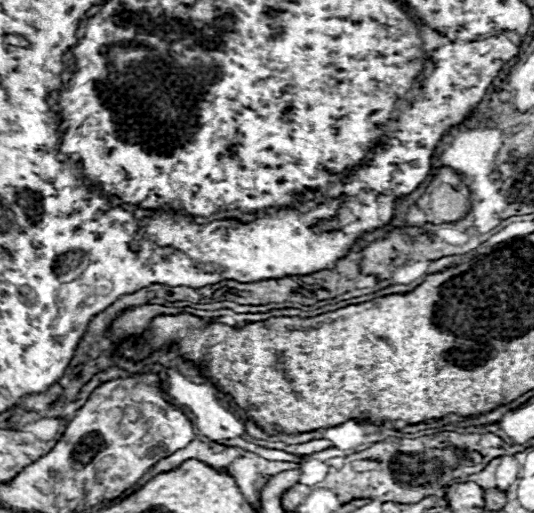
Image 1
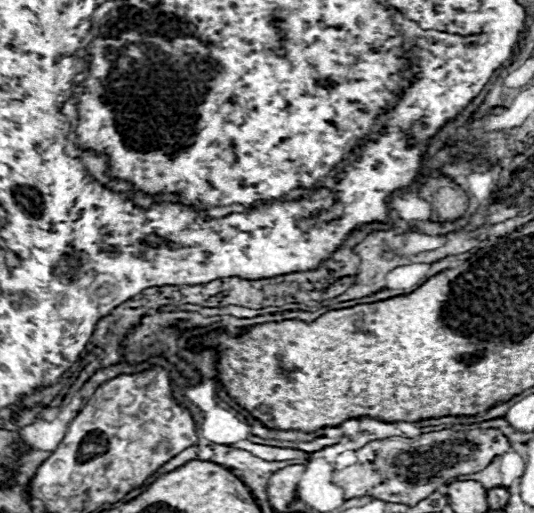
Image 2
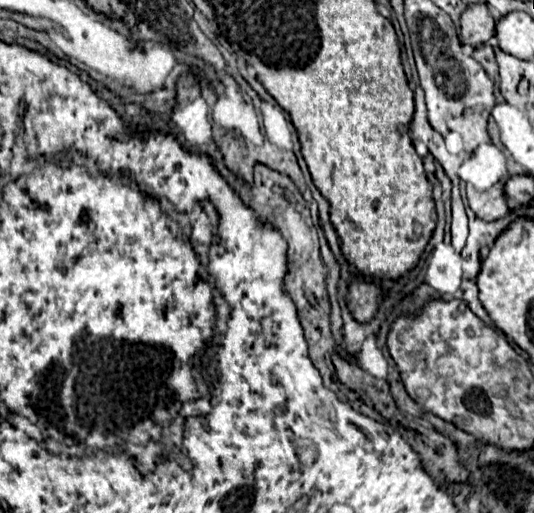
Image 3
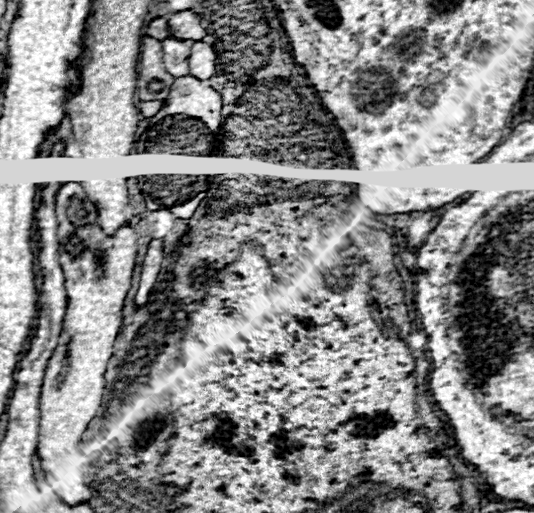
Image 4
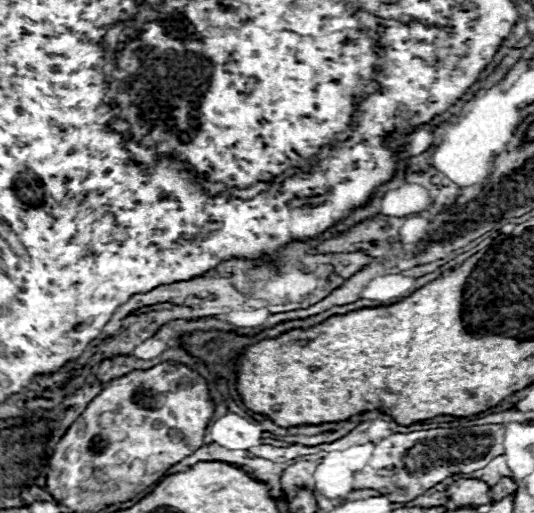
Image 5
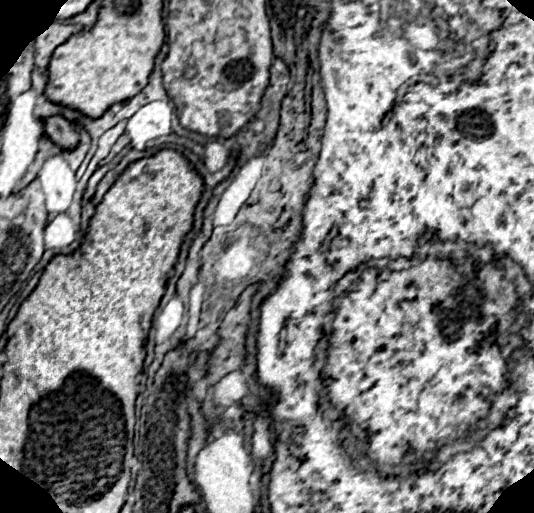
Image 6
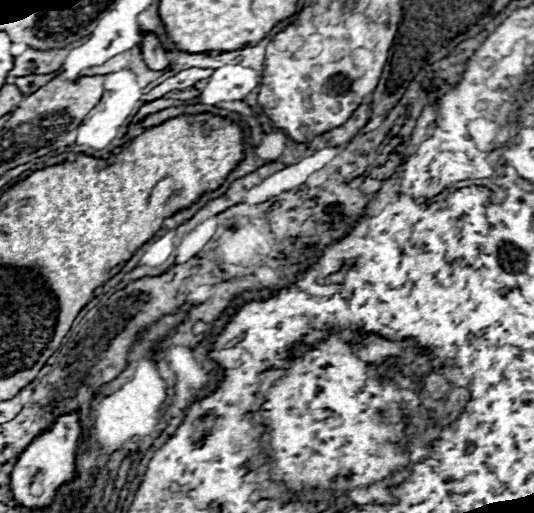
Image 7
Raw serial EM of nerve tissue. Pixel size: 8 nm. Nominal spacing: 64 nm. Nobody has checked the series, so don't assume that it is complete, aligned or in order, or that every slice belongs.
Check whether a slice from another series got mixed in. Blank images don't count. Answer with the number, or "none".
4

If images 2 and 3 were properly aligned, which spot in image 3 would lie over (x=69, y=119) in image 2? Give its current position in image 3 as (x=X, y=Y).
(x=158, y=471)

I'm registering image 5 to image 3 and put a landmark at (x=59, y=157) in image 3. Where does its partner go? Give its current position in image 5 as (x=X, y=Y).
(x=394, y=64)

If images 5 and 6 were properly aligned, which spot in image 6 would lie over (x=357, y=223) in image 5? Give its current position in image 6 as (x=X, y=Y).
(x=234, y=347)

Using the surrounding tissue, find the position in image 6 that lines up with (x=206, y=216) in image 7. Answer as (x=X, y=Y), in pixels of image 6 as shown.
(x=194, y=253)

